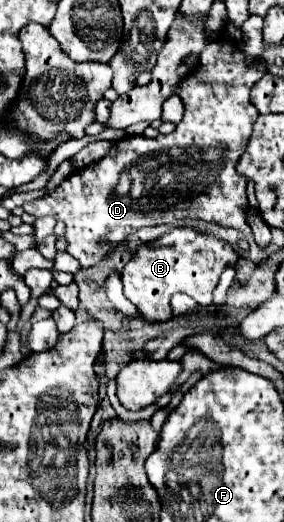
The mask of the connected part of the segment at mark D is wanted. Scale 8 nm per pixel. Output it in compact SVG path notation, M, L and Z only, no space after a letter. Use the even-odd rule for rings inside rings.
M229 40L209 42L199 56L199 64L181 80L181 90L177 96L183 100L183 120L177 124L175 132L159 134L157 138L145 136L125 136L113 142L107 156L99 162L73 172L47 196L25 204L25 212L33 216L53 216L65 224L63 240L67 242L67 252L81 262L83 268L91 268L105 260L119 244L125 244L139 228L169 224L181 218L217 222L221 226L231 226L241 230L253 244L251 228L247 222L247 180L237 174L235 166L239 156L251 138L253 122L259 112L249 102L251 86L265 74L265 62L247 66L243 52Z

